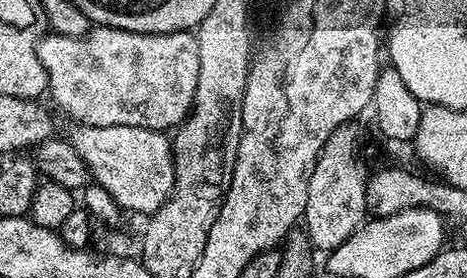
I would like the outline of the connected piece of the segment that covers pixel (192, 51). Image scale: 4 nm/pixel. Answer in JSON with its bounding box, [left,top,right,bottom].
[38,25,200,132]

